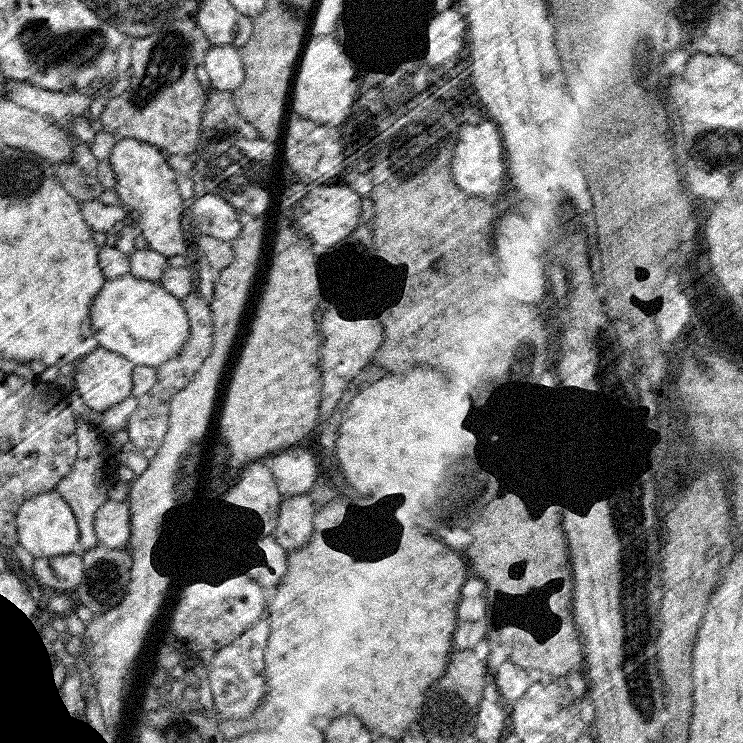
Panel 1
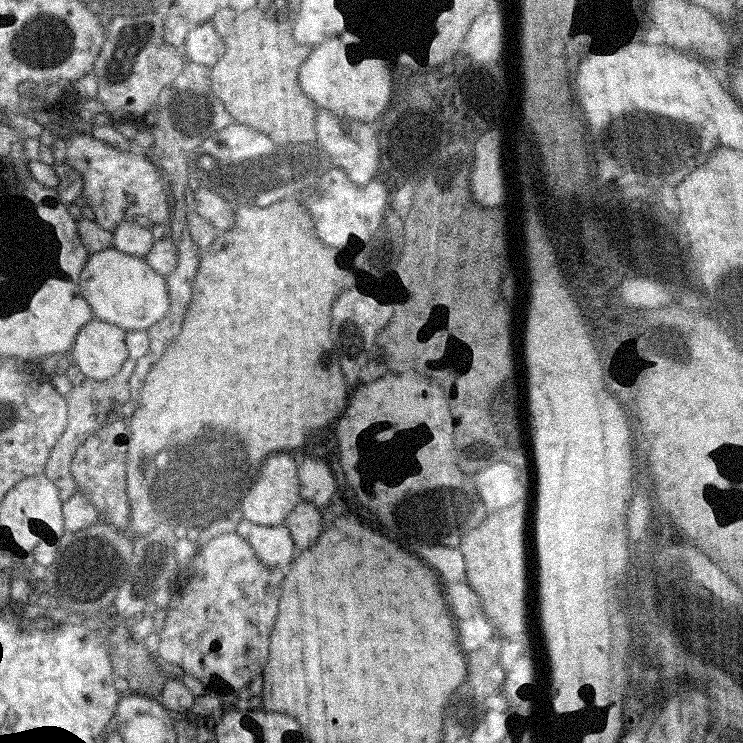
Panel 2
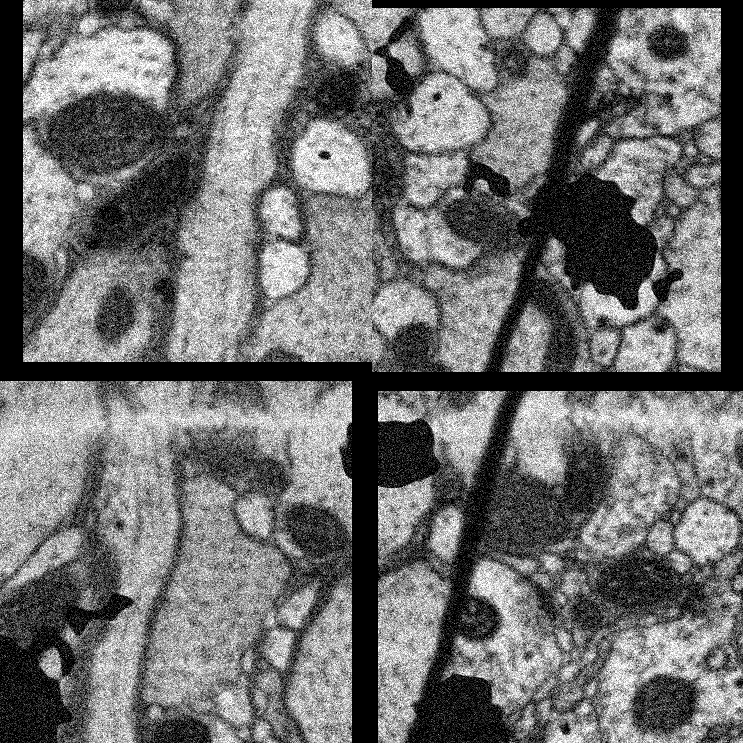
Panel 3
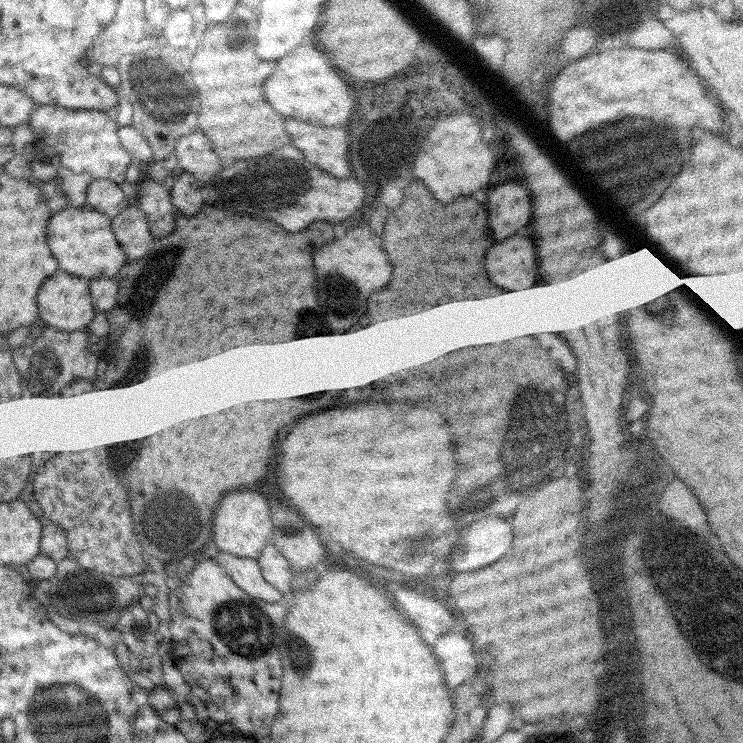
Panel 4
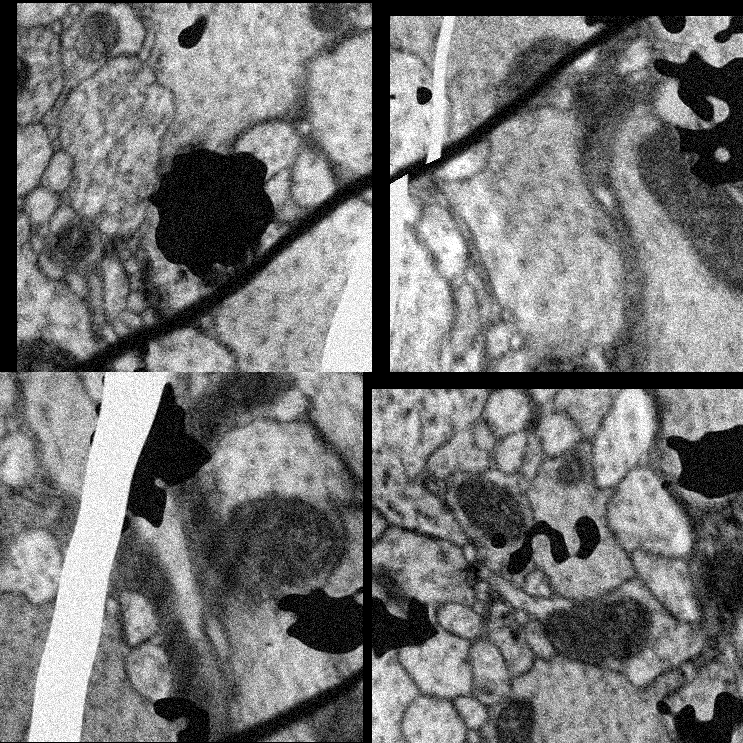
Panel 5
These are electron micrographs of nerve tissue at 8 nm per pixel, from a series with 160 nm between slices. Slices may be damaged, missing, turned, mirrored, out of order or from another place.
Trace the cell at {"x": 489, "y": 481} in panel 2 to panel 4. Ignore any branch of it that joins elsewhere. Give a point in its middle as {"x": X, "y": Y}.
{"x": 486, "y": 542}

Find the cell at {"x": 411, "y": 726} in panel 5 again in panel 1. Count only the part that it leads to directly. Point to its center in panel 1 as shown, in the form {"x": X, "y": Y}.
{"x": 104, "y": 379}

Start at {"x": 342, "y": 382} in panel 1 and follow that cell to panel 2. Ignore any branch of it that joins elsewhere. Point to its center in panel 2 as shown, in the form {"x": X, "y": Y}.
{"x": 355, "y": 321}

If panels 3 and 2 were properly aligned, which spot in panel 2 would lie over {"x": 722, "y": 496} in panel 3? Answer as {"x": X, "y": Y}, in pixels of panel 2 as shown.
{"x": 16, "y": 475}

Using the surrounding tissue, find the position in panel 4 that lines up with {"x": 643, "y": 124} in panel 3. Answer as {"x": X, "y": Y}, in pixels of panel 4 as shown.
{"x": 76, "y": 92}

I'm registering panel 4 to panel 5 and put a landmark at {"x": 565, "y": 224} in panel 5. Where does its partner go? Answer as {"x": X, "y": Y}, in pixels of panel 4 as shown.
{"x": 554, "y": 613}

